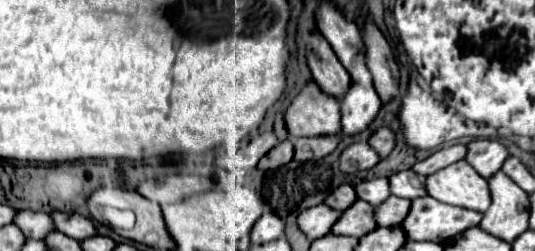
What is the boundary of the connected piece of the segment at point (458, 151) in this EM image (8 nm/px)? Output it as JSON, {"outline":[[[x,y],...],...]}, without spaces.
{"outline":[[[463,144],[445,146],[445,148],[437,150],[437,152],[433,152],[429,158],[413,164],[411,170],[417,172],[417,174],[427,176],[427,174],[433,174],[433,172],[437,172],[437,170],[441,170],[441,168],[457,162],[457,160],[463,160],[465,158],[465,152],[467,152],[467,148]]]}

